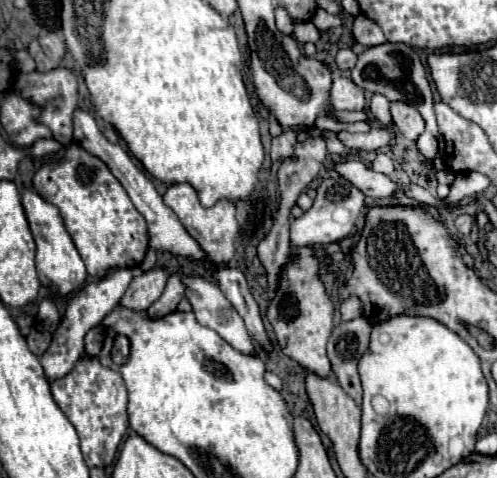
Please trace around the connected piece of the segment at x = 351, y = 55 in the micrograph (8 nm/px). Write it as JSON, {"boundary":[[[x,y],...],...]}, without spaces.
{"boundary":[[[339,50],[335,62],[337,62],[337,66],[341,70],[351,70],[355,66],[355,62],[357,62],[357,54],[353,50]]]}

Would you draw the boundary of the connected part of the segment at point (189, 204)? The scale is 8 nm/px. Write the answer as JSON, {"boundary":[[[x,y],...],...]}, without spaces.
{"boundary":[[[171,184],[163,196],[163,202],[177,214],[177,218],[181,220],[181,224],[185,226],[185,230],[199,242],[199,246],[205,250],[207,258],[215,264],[225,264],[233,258],[235,254],[235,240],[239,234],[239,224],[235,218],[235,202],[231,200],[219,200],[215,206],[211,208],[203,208],[197,192],[191,184]]]}

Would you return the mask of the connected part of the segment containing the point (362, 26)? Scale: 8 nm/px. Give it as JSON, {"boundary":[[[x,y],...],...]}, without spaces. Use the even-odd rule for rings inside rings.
{"boundary":[[[363,14],[355,16],[355,22],[353,22],[353,38],[355,38],[355,42],[359,42],[365,48],[377,46],[377,44],[383,44],[385,42],[383,30],[371,18],[367,18]]]}

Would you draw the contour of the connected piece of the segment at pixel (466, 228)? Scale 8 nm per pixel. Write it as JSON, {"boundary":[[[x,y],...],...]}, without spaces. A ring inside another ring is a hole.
{"boundary":[[[461,214],[461,216],[457,216],[455,218],[455,226],[457,226],[457,230],[461,232],[461,234],[471,234],[471,228],[473,228],[473,216],[469,216],[469,214]]]}

